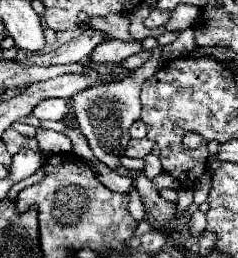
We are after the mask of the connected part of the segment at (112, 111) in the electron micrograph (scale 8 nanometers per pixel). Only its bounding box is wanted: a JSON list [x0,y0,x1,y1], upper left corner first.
[71,41,165,169]

